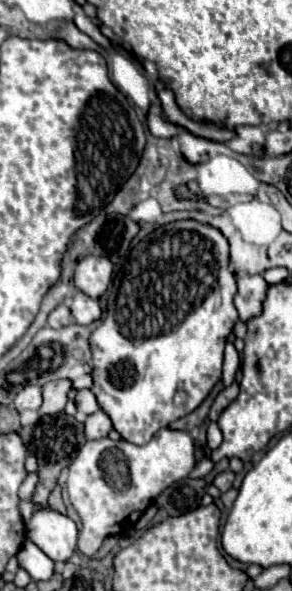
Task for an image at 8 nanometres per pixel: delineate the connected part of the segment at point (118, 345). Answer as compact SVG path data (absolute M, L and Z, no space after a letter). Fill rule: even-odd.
M195 220L171 222L145 236L131 250L127 262L113 278L107 314L89 338L93 352L91 390L123 440L147 444L159 428L167 428L171 422L193 412L221 380L223 348L239 318L233 306L235 292L235 276L229 272L229 244L223 234L211 226ZM177 390L189 392L189 400L183 408L171 404L171 396Z

